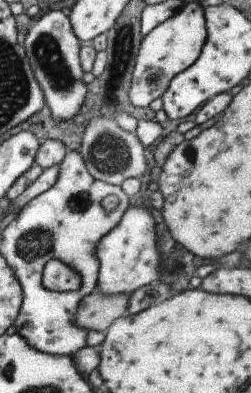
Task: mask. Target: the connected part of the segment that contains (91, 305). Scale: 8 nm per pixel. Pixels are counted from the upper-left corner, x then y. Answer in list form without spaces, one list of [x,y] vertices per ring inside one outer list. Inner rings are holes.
[[[93,291],[79,303],[74,323],[86,331],[105,332],[119,317],[127,314],[131,294],[106,295]]]

